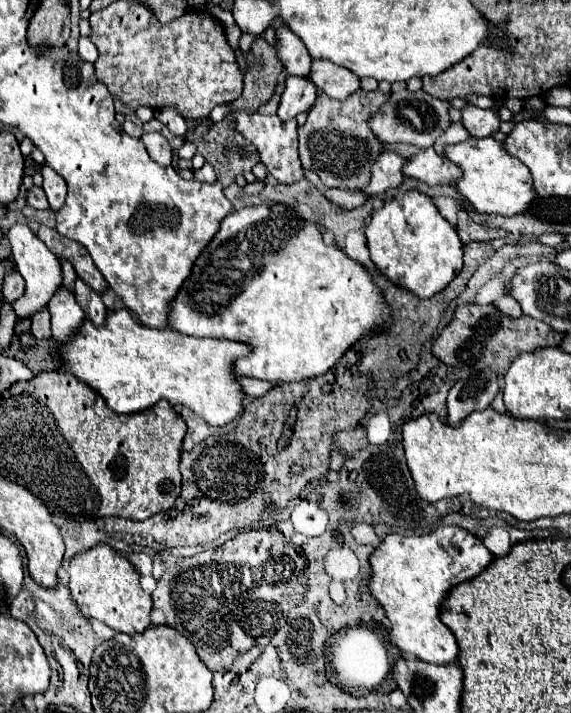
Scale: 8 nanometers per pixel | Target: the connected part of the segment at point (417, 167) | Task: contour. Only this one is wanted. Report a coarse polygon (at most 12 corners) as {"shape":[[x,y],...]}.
{"shape":[[431,147],[409,159],[405,175],[455,185],[463,171]]}

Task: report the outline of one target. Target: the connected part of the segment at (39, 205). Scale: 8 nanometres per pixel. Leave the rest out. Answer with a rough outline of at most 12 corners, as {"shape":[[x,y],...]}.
{"shape":[[43,189],[27,191],[25,201],[35,209],[49,207]]}

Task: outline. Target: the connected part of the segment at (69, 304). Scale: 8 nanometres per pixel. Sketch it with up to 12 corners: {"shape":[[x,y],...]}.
{"shape":[[59,287],[49,303],[53,335],[79,333],[85,313],[73,293]]}

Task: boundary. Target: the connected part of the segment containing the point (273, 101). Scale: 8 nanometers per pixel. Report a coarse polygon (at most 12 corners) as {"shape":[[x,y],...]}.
{"shape":[[285,82],[276,86],[269,102],[257,111],[265,115],[276,114]]}

